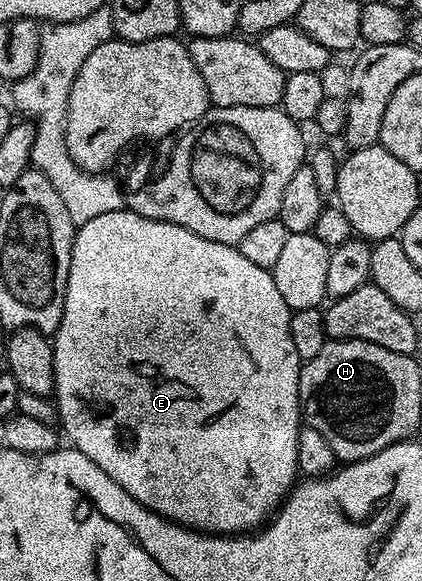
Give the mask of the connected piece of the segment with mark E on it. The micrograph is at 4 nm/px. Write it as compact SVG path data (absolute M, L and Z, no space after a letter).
M127 207L119 211L107 211L107 215L99 215L96 219L91 219L91 223L83 223L73 235L71 267L67 275L67 291L63 303L63 319L59 323L56 333L52 334L51 337L53 342L53 366L55 367L53 397L55 398L60 428L63 433L63 428L65 428L65 433L69 436L68 444L72 448L78 449L83 455L87 455L87 459L91 459L91 463L95 463L95 467L99 467L105 474L111 475L111 479L115 479L115 483L119 483L119 487L123 487L123 491L127 491L127 495L131 495L131 499L143 503L143 507L155 511L169 521L174 521L176 525L183 525L186 529L214 535L245 535L250 531L260 530L261 526L266 524L273 514L280 509L281 502L289 496L299 477L295 447L297 446L297 436L303 427L303 406L299 395L299 375L303 362L299 351L295 351L295 342L291 339L292 318L293 315L287 307L287 303L283 303L283 295L279 295L279 287L275 287L272 272L263 267L255 267L255 263L243 259L240 248L215 243L211 239L203 239L178 225L147 219L143 215L133 213Z

